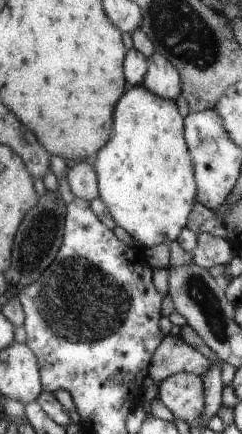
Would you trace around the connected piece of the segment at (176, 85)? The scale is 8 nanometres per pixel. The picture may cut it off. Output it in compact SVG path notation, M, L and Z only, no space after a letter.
M153 52L148 57L148 73L145 87L158 96L175 100L183 91L183 79L180 72L163 54Z

